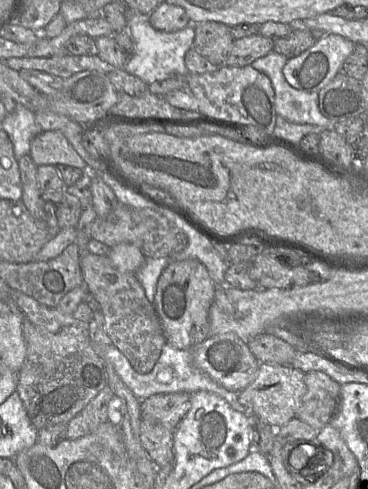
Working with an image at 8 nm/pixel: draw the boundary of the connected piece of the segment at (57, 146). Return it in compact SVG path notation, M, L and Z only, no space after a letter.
M58 130L41 132L31 141L30 157L37 166L67 165L89 171L87 163Z

